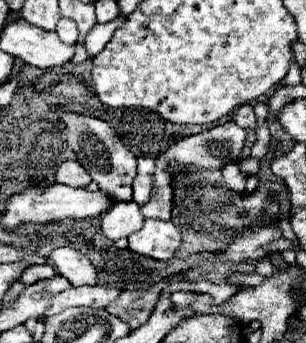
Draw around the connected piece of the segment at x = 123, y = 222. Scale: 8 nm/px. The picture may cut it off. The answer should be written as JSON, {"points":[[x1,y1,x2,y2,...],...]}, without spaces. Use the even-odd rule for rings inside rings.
{"points":[[134,201,116,203,112,211,108,211,100,221,102,231,110,241,128,237,134,231,138,231,142,225,144,225,144,217,140,215,140,207]]}

